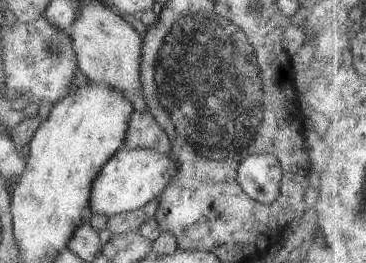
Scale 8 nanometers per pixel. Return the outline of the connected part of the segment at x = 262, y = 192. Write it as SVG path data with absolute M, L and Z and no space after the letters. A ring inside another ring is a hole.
M253 154L238 165L237 181L254 202L270 204L279 193L281 168L271 154Z

